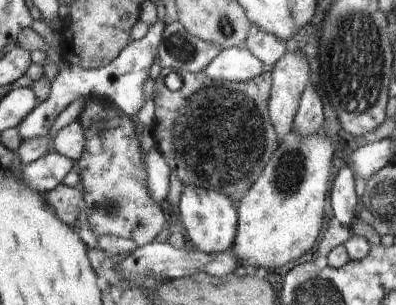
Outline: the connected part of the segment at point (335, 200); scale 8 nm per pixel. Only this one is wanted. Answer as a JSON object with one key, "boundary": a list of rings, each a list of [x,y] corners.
{"boundary":[[[345,164],[333,178],[331,186],[331,207],[333,216],[343,226],[349,226],[355,216],[357,196],[355,196],[354,172],[351,166]]]}

